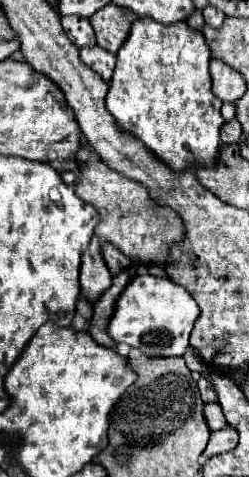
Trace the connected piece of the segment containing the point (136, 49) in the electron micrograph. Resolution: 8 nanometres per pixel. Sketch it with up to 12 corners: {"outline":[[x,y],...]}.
{"outline":[[185,20],[133,22],[107,110],[175,172],[217,164],[223,102]]}

